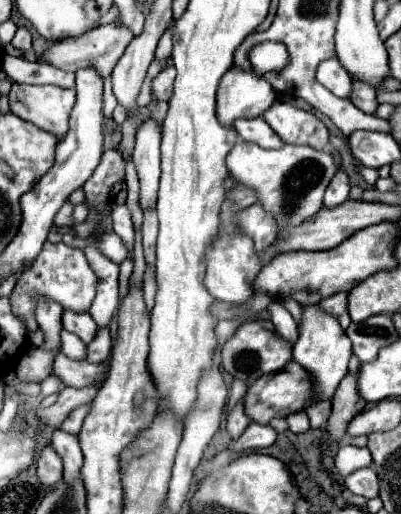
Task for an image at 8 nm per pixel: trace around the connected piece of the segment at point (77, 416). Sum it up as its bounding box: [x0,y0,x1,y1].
[60,404,90,434]

